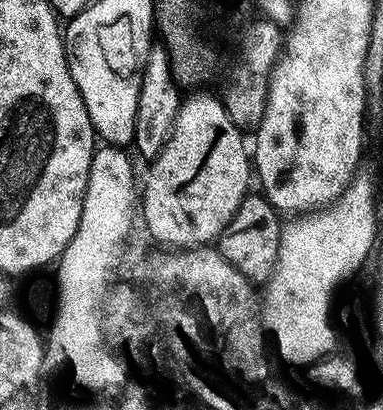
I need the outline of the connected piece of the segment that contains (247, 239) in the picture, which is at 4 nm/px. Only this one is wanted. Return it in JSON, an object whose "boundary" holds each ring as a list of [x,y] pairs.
{"boundary":[[[247,193],[240,208],[236,208],[236,216],[232,216],[226,230],[216,240],[216,249],[224,256],[224,260],[228,260],[228,264],[232,264],[247,280],[263,284],[262,282],[269,283],[273,279],[278,267],[283,223],[278,222],[279,211],[274,209],[265,193],[254,193]]]}

